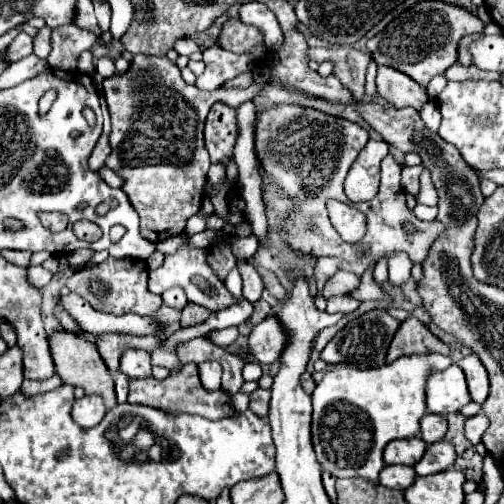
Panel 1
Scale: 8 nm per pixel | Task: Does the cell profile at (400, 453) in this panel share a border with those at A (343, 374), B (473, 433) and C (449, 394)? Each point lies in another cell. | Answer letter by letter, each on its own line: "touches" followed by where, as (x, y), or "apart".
A: touches (394, 440)
B: apart
C: apart

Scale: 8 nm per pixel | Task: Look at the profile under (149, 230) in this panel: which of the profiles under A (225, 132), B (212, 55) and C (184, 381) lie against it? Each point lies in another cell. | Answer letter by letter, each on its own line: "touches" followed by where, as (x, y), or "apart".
A: touches (204, 126)
B: touches (207, 89)
C: apart

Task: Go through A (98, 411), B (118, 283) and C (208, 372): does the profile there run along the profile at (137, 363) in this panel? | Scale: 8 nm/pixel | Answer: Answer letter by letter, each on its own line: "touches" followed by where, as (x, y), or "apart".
A: apart
B: apart
C: apart

